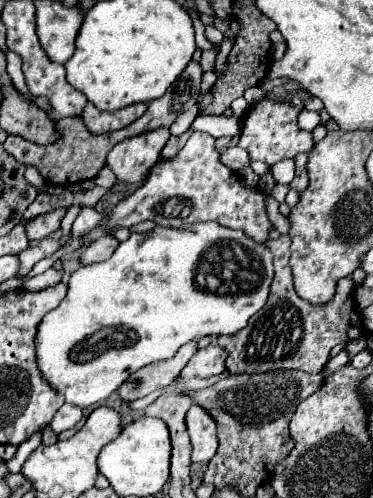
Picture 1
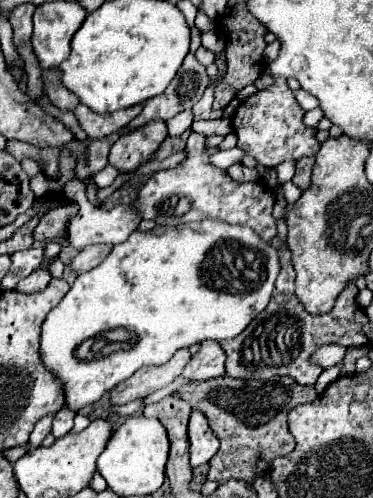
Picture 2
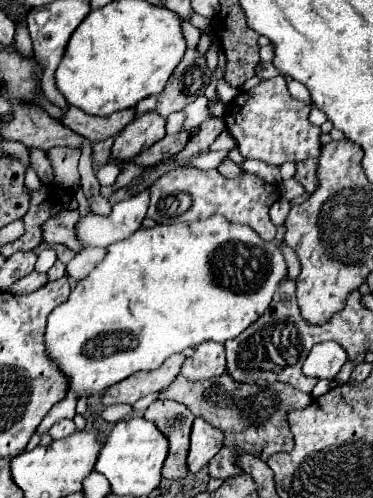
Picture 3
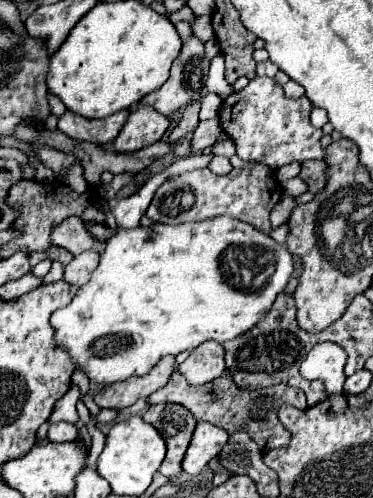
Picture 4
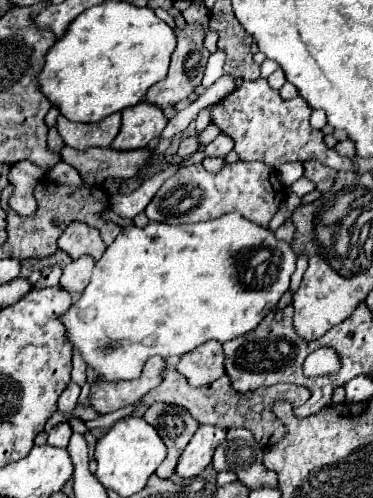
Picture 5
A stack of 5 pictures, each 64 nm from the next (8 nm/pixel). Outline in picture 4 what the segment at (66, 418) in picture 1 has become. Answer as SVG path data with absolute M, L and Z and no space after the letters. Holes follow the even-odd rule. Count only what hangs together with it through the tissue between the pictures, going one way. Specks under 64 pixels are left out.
M54 422L48 430L50 442L72 442L78 436L78 430L68 422Z

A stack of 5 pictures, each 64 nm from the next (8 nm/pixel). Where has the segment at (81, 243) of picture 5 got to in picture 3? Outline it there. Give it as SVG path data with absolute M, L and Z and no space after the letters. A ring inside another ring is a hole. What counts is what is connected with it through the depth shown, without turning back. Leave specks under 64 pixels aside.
M64 210L56 218L50 218L44 224L44 242L64 244L74 252L80 252L84 244L76 240L76 220L78 220L78 210Z

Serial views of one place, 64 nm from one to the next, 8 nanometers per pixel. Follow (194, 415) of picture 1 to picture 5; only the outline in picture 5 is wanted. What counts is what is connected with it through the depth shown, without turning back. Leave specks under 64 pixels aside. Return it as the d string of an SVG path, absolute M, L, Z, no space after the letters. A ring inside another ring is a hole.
M200 426L188 446L184 448L178 464L176 464L176 476L180 478L194 478L198 476L214 456L214 450L224 442L226 430L218 426Z

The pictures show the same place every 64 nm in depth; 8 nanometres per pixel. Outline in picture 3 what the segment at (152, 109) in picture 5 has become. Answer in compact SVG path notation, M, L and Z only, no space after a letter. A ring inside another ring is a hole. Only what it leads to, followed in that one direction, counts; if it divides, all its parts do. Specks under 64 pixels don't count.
M148 112L142 116L136 116L126 128L124 132L120 132L114 138L114 146L112 146L112 158L118 160L130 160L134 156L138 156L136 152L148 150L154 142L162 140L166 130L166 118L158 116L156 112Z

